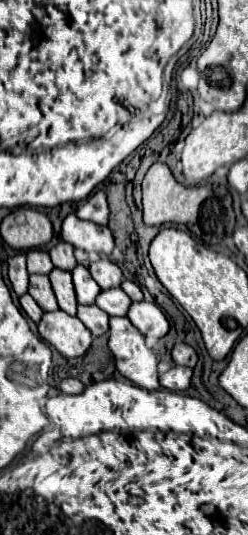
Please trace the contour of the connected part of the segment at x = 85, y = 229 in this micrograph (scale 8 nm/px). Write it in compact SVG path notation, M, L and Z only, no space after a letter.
M69 214L63 220L61 236L65 242L69 242L75 248L81 248L85 252L99 252L105 256L109 256L115 246L111 230L107 226L81 220L75 214Z

